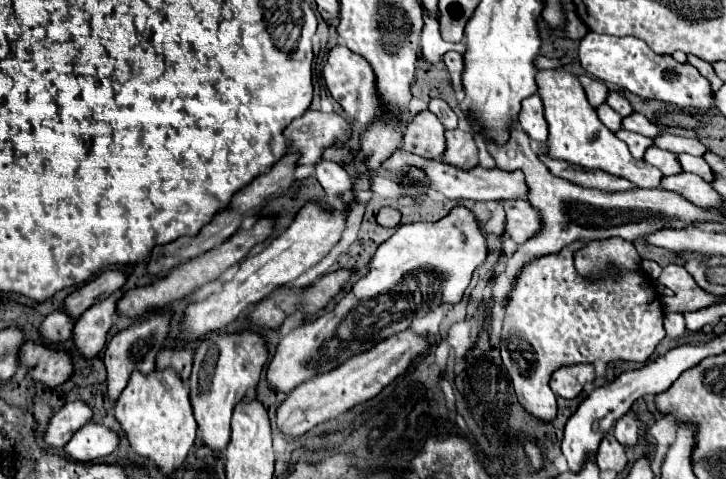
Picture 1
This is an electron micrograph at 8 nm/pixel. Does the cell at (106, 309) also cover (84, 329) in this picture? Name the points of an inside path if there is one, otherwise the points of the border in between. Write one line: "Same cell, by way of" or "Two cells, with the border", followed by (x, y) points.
Same cell, by way of (94, 318)

